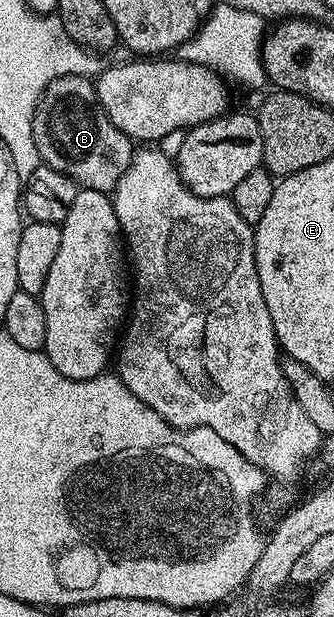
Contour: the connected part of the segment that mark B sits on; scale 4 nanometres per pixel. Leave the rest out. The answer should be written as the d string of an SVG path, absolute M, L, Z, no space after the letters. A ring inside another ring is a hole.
M57 77L42 93L32 119L32 139L36 139L36 151L42 164L60 171L79 186L109 194L120 183L128 163L136 152L135 142L124 135L100 107L95 82L89 77Z

